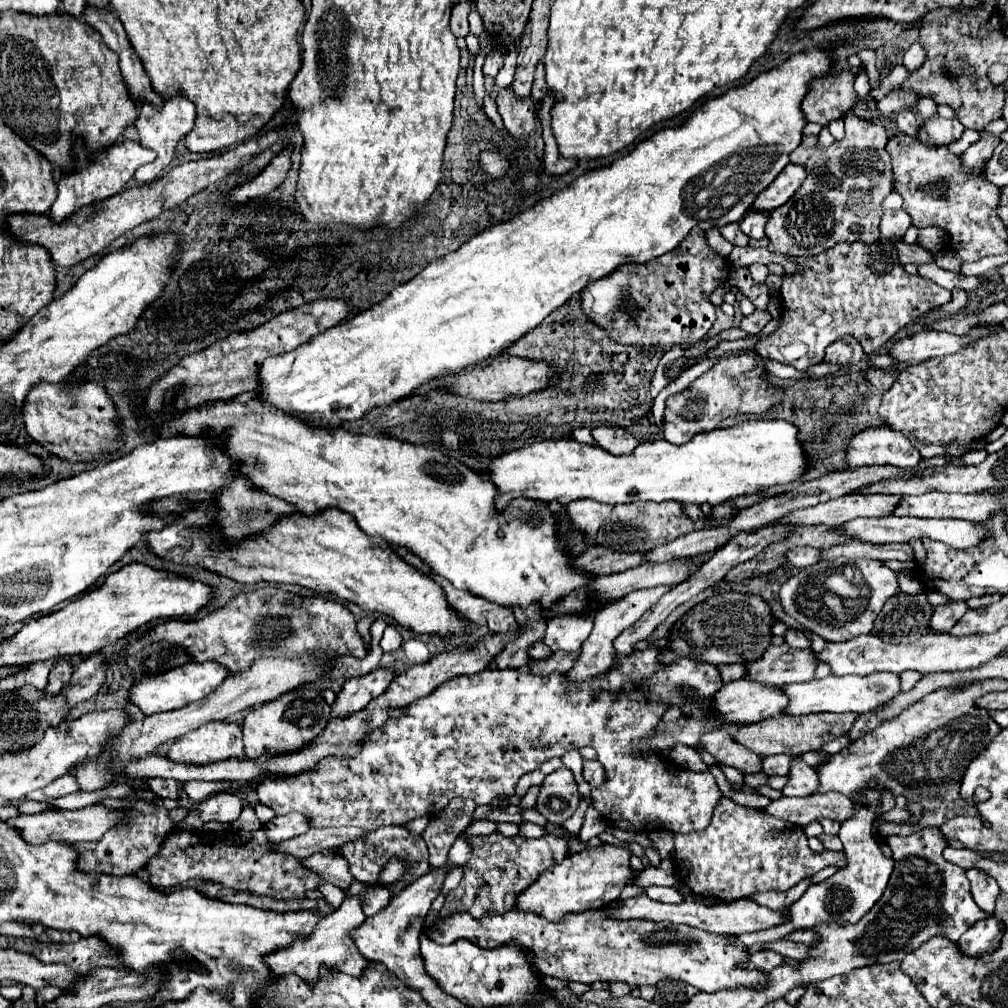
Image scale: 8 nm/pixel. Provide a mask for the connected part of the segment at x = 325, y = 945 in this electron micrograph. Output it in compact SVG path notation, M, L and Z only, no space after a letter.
M345 899L333 915L325 915L317 921L315 931L307 939L297 939L289 947L267 955L265 963L277 979L281 979L289 973L295 973L305 983L315 983L319 977L319 967L341 971L351 977L361 977L365 967L369 965L369 961L357 951L357 947L355 947L355 943L351 943L351 935L349 935L349 931L353 927L357 927L361 921L363 921L363 911L361 911L359 899Z

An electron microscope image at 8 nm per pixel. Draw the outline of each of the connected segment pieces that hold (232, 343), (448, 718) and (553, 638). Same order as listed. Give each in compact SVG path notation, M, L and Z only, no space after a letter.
M319 299L315 303L285 311L253 331L231 333L227 339L221 339L203 351L183 357L169 373L165 373L159 381L155 381L145 397L145 409L159 411L163 407L165 391L169 391L171 387L179 383L185 383L185 387L181 389L177 397L177 403L175 403L177 409L185 409L185 407L193 407L193 405L201 405L205 401L217 401L217 399L227 401L241 393L253 391L259 383L259 367L265 361L265 357L293 351L301 343L311 339L313 335L319 335L325 329L339 325L351 315L353 315L353 309L343 299Z
M485 669L483 673L475 673L475 675L465 675L465 677L455 677L449 679L445 683L441 683L429 697L421 697L417 701L413 701L411 705L407 705L401 711L389 711L389 719L383 727L369 731L363 737L363 747L359 751L359 755L355 757L327 757L321 759L317 763L317 767L309 769L309 771L301 771L295 773L291 777L285 779L265 779L259 783L259 801L267 807L271 807L277 815L287 815L291 811L299 811L301 815L305 815L309 819L309 823L313 827L359 827L363 831L375 831L377 827L383 825L397 825L397 827L405 827L409 821L413 821L415 817L423 817L429 813L429 805L435 811L443 811L451 799L455 797L467 797L473 799L477 805L483 803L493 803L493 799L503 799L501 795L507 795L507 799L511 799L515 795L515 787L521 775L537 769L541 763L549 761L551 757L561 757L567 751L575 751L581 747L593 747L597 751L597 760L607 773L607 783L605 787L597 787L593 789L593 803L595 809L601 813L605 823L615 823L617 819L627 819L635 825L635 829L651 833L651 831L659 831L659 829L667 829L673 833L691 833L691 831L703 831L705 827L709 827L709 819L713 813L715 803L721 799L721 791L715 783L715 777L711 773L693 773L687 771L687 777L681 777L681 769L677 769L675 763L662 763L664 760L657 755L649 755L649 757L639 757L635 755L635 747L645 743L645 735L653 735L653 727L657 727L657 721L661 721L663 713L667 711L667 705L655 705L651 701L645 699L645 695L641 695L639 699L629 699L629 695L625 699L619 699L619 695L607 695L607 679L605 677L595 677L589 683L581 683L581 685L569 685L565 683L565 673L549 673L549 675L533 675L533 673L519 673L517 669Z
M563 615L563 617L553 617L547 621L547 631L545 631L545 643L553 651L579 651L581 643L591 635L593 631L593 615Z

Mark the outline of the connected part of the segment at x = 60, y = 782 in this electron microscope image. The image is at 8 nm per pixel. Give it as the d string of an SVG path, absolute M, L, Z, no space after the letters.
M63 775L63 777L55 779L53 783L49 783L43 791L45 791L45 795L49 795L49 797L61 797L61 795L79 791L79 783L77 783L75 777L67 777L67 775Z

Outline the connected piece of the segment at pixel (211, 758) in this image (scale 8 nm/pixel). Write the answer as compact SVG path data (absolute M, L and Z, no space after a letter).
M233 721L205 723L199 729L179 737L167 753L173 761L197 765L215 763L229 757L243 759L243 755L241 727Z

